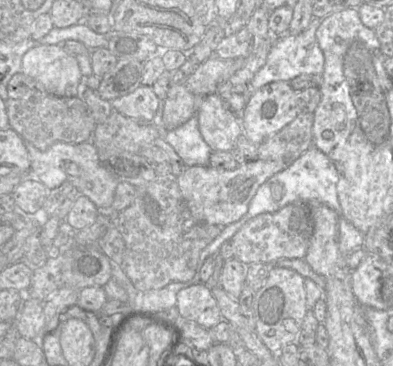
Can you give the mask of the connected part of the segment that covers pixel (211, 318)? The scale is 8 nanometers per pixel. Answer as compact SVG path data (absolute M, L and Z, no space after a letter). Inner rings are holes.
M204 283L180 290L176 307L184 320L195 322L206 329L211 329L223 320L211 289Z

